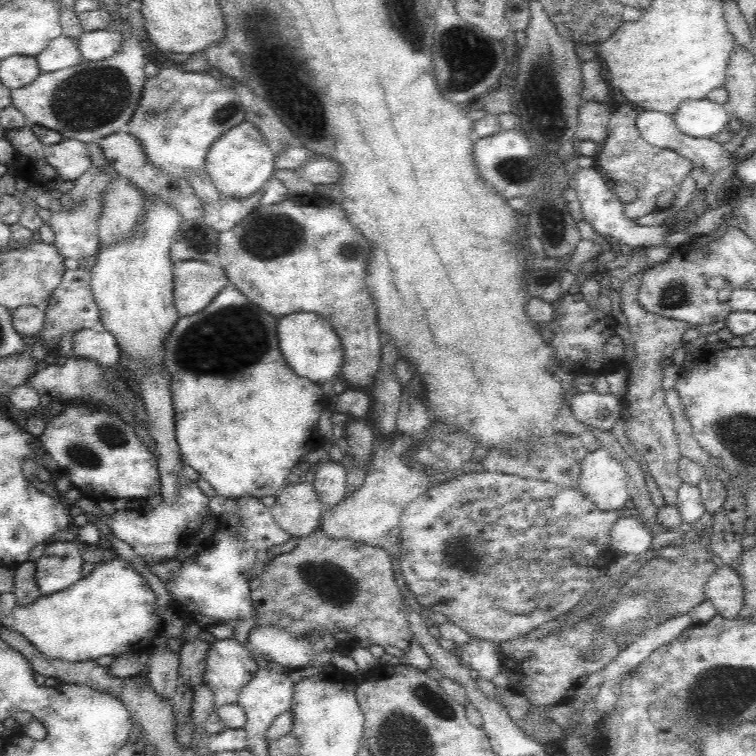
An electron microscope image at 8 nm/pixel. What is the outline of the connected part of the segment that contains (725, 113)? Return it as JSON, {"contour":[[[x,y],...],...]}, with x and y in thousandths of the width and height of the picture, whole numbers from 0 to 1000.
{"contour":[[[937,131],[906,132],[890,152],[899,172],[921,183],[939,183],[971,167],[962,139]]]}

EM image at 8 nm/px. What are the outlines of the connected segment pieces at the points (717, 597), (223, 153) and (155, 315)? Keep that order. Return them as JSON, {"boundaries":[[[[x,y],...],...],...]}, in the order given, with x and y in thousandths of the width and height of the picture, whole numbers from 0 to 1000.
{"boundaries":[[[[958,743],[939,759],[931,783],[958,817],[971,819],[981,810],[984,784],[979,761]]],[[[324,159],[283,185],[270,217],[270,225],[291,257],[315,263],[333,259],[336,254],[349,249],[349,243],[362,229],[362,222],[362,202],[352,184],[336,163]]],[[[192,258],[192,279],[181,303],[161,320],[132,328],[120,357],[120,385],[132,410],[138,435],[156,451],[156,458],[177,480],[216,484],[217,448],[238,423],[230,403],[231,345],[225,328],[242,290],[228,270],[212,258]]]]}

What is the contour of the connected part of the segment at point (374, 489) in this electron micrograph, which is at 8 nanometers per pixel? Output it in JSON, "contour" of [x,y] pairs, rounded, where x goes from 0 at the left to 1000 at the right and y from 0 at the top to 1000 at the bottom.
{"contour":[[[524,574],[515,582],[499,575],[493,585],[484,632],[476,644],[462,651],[446,668],[431,676],[425,685],[423,701],[431,709],[470,714],[509,728],[519,741],[528,741],[532,676],[567,646],[567,622],[550,622],[532,611],[532,601],[544,590],[544,581],[536,574]]]}

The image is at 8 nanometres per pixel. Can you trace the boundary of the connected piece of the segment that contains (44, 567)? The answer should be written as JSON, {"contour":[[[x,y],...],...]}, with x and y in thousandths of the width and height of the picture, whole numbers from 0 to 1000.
{"contour":[[[70,716],[62,720],[57,733],[46,741],[46,769],[54,788],[79,783],[102,771],[110,762],[108,728],[102,716]]]}

